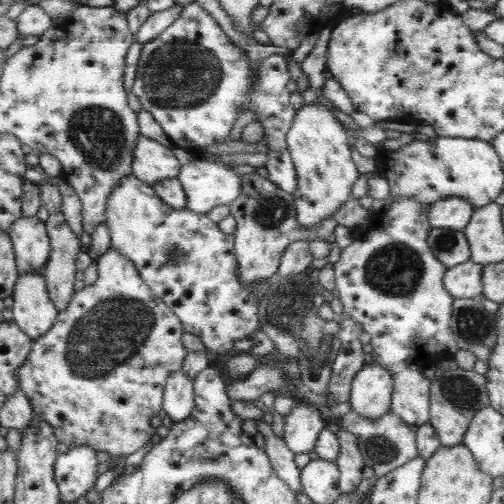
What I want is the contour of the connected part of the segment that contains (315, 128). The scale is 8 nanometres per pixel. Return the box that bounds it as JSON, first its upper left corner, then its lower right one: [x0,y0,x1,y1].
[286,103,361,228]

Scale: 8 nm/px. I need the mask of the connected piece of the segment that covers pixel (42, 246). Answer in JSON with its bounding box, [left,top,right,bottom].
[11,216,52,274]

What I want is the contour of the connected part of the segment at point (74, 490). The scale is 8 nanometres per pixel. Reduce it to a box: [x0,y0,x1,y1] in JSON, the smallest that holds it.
[57,445,100,502]

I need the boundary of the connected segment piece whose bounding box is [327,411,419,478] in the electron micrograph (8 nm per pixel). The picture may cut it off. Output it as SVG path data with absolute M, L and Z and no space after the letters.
M350 411L331 421L327 419L327 423L334 427L336 420L340 428L356 436L356 444L360 449L360 454L364 457L364 464L374 470L375 478L385 476L388 472L419 456L416 446L416 427L406 424L392 412L380 416L377 420L365 420L357 416L356 412Z

